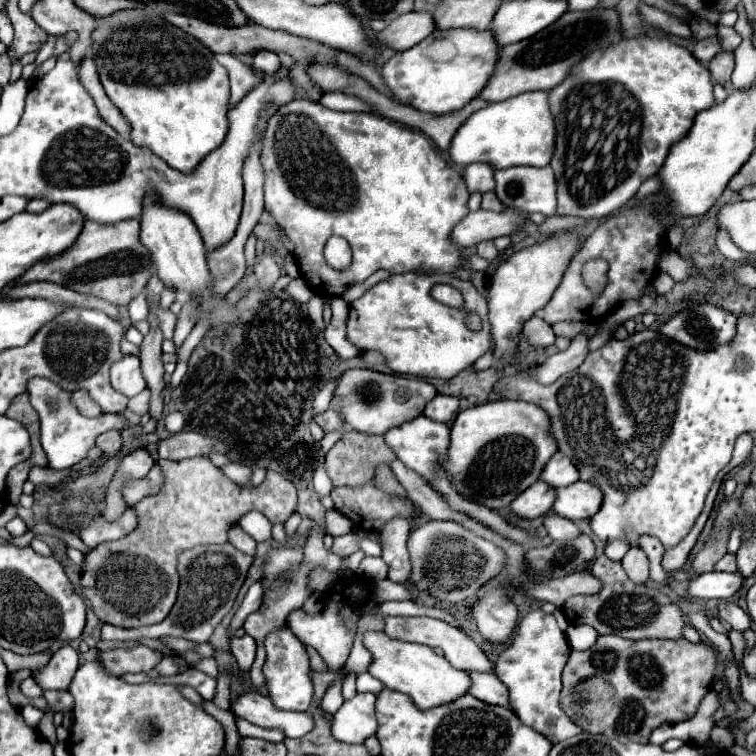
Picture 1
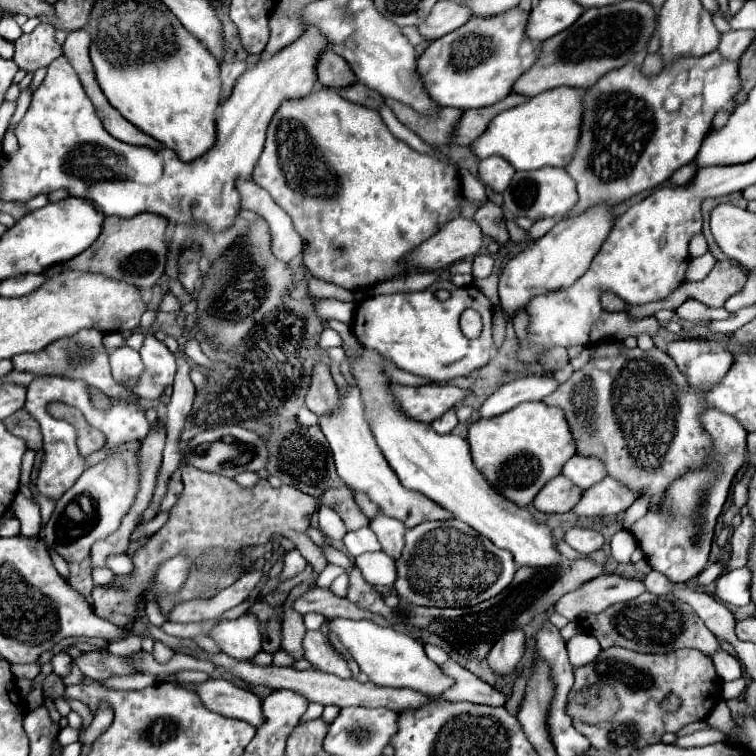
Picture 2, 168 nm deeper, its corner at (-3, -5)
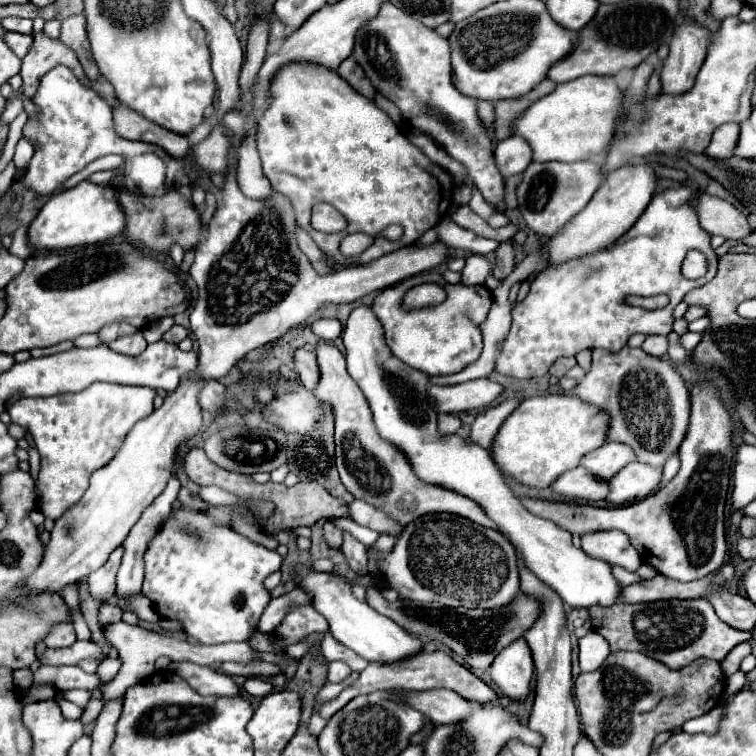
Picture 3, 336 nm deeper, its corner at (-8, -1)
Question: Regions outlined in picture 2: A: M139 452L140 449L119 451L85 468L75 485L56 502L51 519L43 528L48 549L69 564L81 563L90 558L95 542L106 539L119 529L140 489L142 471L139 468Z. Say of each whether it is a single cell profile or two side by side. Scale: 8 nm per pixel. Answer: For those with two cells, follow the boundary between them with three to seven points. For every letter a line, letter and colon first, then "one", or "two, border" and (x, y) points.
A: one

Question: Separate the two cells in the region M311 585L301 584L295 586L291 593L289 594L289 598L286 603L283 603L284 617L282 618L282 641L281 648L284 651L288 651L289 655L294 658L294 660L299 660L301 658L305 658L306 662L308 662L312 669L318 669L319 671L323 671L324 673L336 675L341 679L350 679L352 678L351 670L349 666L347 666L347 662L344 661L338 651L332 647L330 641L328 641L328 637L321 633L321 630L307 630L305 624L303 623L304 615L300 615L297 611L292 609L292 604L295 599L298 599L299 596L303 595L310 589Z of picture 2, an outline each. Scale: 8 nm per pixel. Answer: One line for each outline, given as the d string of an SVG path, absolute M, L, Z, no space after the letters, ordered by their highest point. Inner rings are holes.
M301 584L295 586L286 603L283 603L284 617L282 618L282 641L281 648L284 651L288 651L289 655L294 658L294 660L299 660L303 658L303 646L302 641L307 634L307 629L303 623L304 615L300 615L297 611L292 609L292 604L295 599L298 599L299 596L303 595L310 589L311 585Z
M307 630L303 641L303 658L312 669L336 675L341 679L352 678L351 670L338 651L332 647L321 630Z

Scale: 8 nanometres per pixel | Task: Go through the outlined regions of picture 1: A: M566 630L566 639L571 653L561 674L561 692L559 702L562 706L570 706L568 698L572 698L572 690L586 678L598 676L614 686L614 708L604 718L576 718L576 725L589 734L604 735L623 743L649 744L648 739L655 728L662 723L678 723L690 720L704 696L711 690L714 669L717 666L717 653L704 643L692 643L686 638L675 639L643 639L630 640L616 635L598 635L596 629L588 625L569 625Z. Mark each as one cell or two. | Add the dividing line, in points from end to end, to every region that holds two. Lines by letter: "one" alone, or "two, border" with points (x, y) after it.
A: two, border (598, 635), (595, 642), (586, 649), (574, 649), (571, 651)

